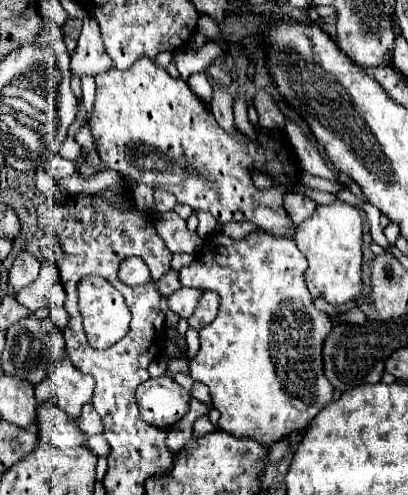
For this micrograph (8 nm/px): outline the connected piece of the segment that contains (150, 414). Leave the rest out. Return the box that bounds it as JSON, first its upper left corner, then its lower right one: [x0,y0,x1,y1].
[137,374,189,428]

